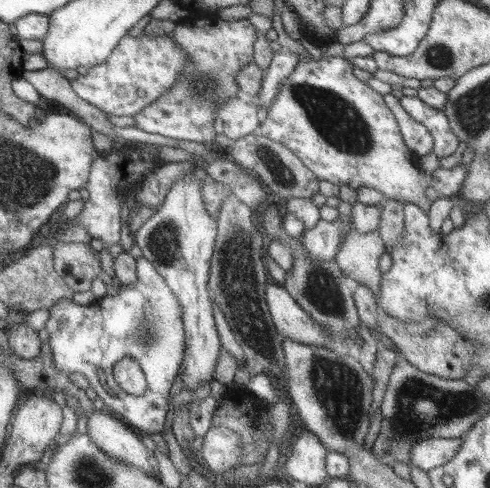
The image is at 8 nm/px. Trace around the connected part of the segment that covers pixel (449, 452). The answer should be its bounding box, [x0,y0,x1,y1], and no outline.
[410,438,462,472]

